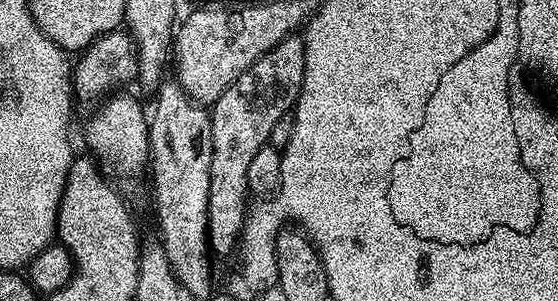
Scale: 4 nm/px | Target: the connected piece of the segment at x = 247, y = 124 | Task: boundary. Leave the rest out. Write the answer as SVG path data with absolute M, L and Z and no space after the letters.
M292 35L261 55L261 59L246 69L210 106L213 159L209 163L207 239L212 254L236 252L237 238L249 208L247 176L251 173L251 160L263 144L270 142L275 124L292 112L303 86L304 71L303 38Z

